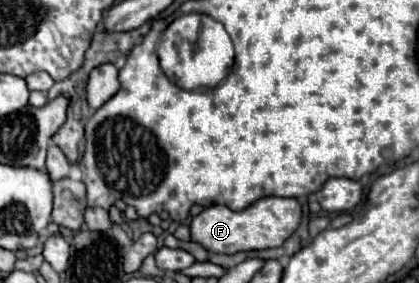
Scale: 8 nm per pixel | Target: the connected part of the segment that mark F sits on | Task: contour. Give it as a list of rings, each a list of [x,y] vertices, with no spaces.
[[[261,197],[243,211],[232,211],[223,205],[207,207],[191,221],[189,229],[191,229],[191,241],[203,245],[209,253],[233,255],[239,251],[271,249],[283,245],[285,239],[291,237],[293,231],[299,227],[299,221],[301,221],[301,205],[297,203],[297,199]]]

